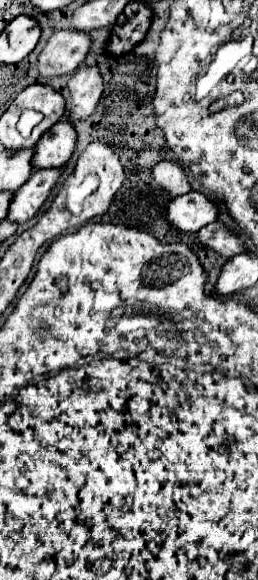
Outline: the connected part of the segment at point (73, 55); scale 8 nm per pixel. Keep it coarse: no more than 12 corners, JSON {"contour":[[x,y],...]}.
{"contour":[[55,32],[37,58],[45,78],[73,74],[89,36]]}

